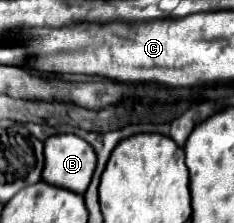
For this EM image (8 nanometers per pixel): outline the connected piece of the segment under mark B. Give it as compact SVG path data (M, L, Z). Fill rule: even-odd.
M57 134L45 140L43 180L83 194L93 178L97 154L75 134Z

